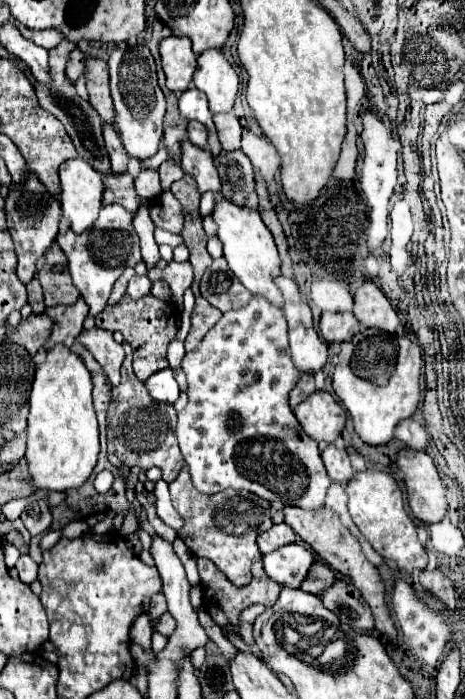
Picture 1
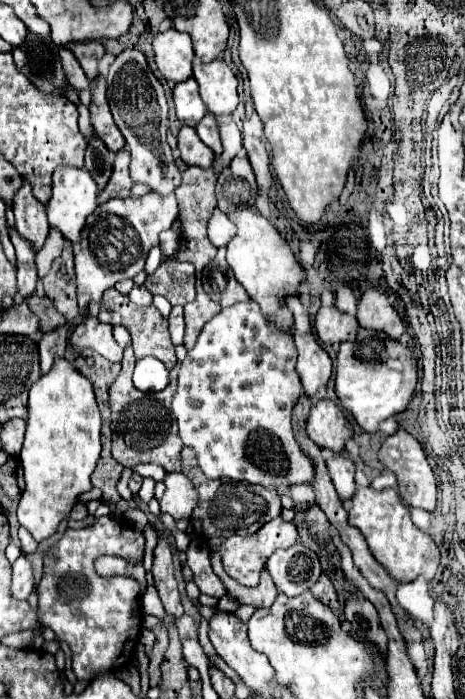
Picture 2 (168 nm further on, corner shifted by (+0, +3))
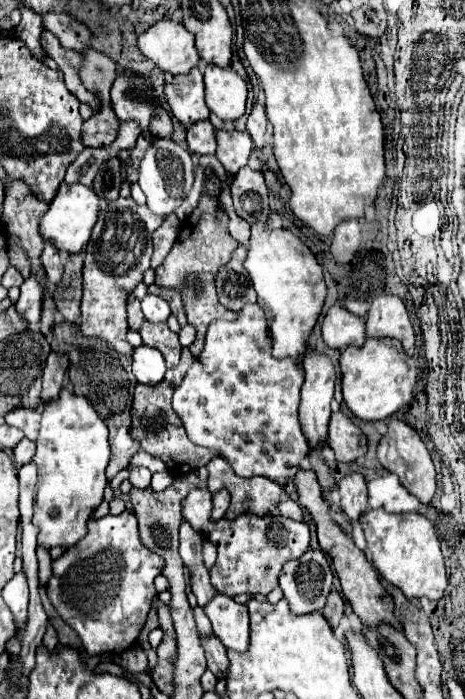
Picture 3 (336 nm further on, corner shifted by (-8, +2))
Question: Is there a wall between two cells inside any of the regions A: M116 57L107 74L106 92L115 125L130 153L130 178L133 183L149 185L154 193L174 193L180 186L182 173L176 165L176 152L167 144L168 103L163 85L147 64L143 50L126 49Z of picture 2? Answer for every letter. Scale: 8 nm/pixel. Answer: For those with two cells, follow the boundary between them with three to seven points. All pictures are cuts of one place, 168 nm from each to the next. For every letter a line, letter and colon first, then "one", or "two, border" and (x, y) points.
A: one

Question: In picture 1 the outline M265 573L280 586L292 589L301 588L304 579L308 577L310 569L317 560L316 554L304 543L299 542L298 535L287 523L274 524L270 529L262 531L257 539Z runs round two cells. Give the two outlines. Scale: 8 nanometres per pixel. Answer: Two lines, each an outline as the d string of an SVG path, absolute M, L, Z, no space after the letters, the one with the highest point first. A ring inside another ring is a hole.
M287 523L274 524L270 529L262 531L257 539L262 556L276 551L280 547L299 542L298 535Z
M296 542L262 556L265 573L280 586L301 588L317 560L316 554L304 543Z

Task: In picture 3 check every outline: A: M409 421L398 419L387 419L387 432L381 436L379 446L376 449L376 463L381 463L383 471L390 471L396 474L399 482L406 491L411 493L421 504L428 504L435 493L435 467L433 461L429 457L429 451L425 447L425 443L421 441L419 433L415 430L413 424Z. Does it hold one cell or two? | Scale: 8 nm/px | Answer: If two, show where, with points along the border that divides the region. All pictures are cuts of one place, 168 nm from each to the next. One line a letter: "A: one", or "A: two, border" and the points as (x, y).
A: one

